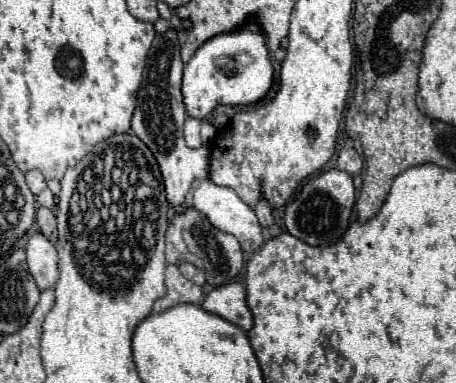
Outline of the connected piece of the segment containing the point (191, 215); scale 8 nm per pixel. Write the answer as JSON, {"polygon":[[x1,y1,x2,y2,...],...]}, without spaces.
{"polygon":[[189,207,185,213,179,213,173,217,173,221,167,229,167,235,165,235,165,245,167,245,167,249,165,249,167,263,171,263,171,265,193,263,193,265,197,265,199,269,209,273,209,285,213,285,213,287,235,281,235,277,239,275,239,271,243,267,243,251,239,247,239,241,229,233,217,231,193,207]]}

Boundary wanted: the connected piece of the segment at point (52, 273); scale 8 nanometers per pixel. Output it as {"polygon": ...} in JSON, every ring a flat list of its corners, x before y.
{"polygon":[[35,233,29,237,25,251,27,251,29,273,37,281,39,289,55,287,55,283,57,283,57,251,55,251,55,245,43,233]]}

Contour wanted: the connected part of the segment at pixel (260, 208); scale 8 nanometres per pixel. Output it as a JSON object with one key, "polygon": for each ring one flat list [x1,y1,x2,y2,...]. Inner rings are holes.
{"polygon":[[261,201,261,203,257,205,257,209,255,209,255,213,257,213,257,219,259,219,259,223,261,223,261,227,265,227,265,229,269,229,269,227,273,225,273,215,271,215,271,209,269,209,269,205,267,205,265,201]]}

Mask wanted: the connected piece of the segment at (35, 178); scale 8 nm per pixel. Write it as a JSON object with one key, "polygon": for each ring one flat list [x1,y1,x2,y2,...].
{"polygon":[[37,169,27,171,27,173,25,173,25,181,27,181,27,185,29,185,29,189,31,189,33,195,39,195,39,193,47,187,47,181,45,181,43,173,37,171]]}

